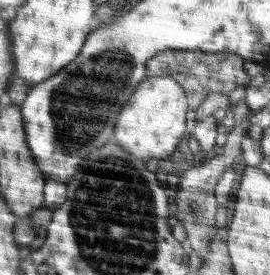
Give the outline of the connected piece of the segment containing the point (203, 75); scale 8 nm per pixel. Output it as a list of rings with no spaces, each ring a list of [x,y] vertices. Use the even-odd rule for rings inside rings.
[[[163,50],[147,61],[146,77],[170,75],[178,80],[186,90],[191,109],[197,110],[210,94],[230,93],[234,89],[250,85],[253,77],[245,72],[243,60],[241,55],[230,51],[211,53],[199,50]]]

